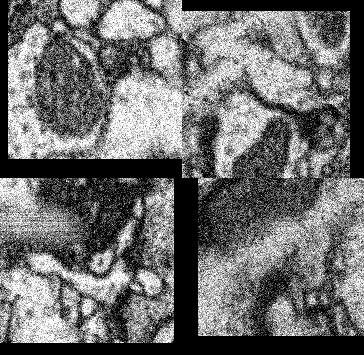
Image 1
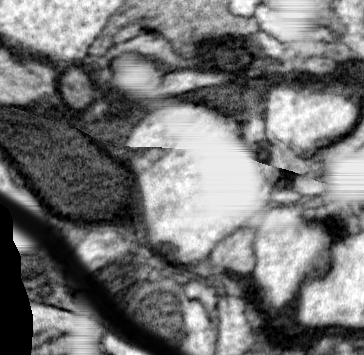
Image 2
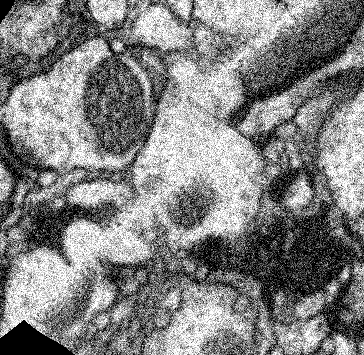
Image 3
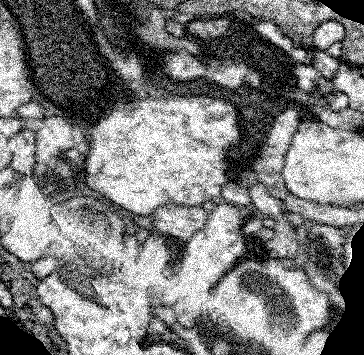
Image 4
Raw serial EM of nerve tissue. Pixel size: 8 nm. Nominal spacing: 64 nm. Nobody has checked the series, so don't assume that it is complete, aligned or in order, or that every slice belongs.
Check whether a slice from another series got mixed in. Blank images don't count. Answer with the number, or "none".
none

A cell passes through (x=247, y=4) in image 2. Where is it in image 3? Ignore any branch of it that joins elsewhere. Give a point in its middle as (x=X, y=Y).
(x=347, y=350)

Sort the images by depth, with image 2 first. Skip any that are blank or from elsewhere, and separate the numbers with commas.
2, 4, 1, 3

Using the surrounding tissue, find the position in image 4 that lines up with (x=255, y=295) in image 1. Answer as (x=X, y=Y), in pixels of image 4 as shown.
(x=153, y=84)

